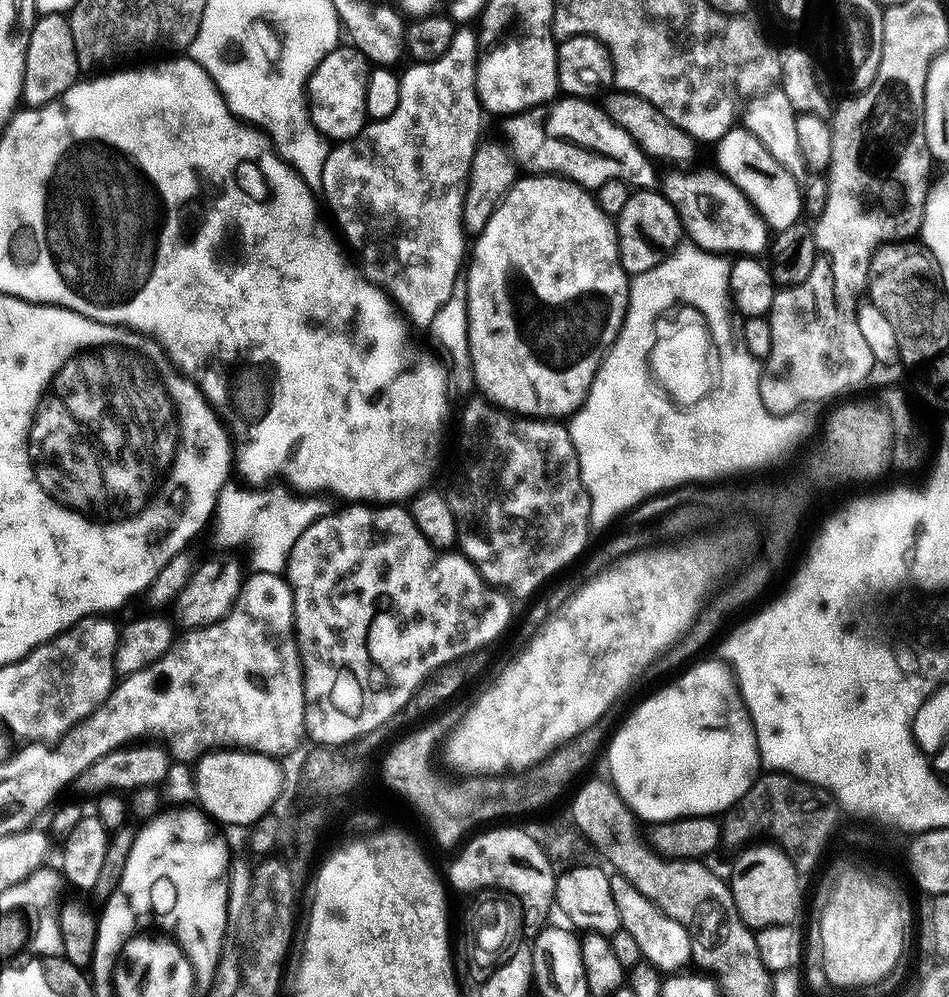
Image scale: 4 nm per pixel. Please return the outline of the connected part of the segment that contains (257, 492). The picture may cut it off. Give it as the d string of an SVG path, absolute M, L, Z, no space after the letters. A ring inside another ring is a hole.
M235 482L225 484L224 489L220 491L220 497L216 503L214 513L214 528L216 524L216 540L224 550L234 550L238 544L252 544L252 568L257 572L266 574L281 575L288 567L290 550L294 546L296 539L318 518L327 516L330 511L330 505L316 494L297 494L295 491L284 488L268 488L272 486L244 486L239 488Z

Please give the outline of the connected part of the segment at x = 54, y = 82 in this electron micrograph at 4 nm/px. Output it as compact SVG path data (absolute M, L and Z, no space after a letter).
M45 12L33 23L28 36L26 62L22 78L22 100L29 108L41 108L59 100L70 86L81 79L78 54L74 54L74 34L70 34L67 15L59 12Z

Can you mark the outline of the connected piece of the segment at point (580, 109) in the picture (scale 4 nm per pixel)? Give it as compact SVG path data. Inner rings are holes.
M564 96L524 112L511 113L505 120L508 121L504 124L503 139L525 173L555 174L589 190L598 189L611 180L621 180L636 190L657 187L657 165L636 145L634 138L591 99Z

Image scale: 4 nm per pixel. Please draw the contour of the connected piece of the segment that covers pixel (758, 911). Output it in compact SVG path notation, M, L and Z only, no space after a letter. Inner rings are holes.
M772 842L753 843L745 847L740 854L732 864L732 880L730 879L732 897L740 919L753 930L793 923L800 912L802 876L797 872L791 858L784 853L783 848Z

